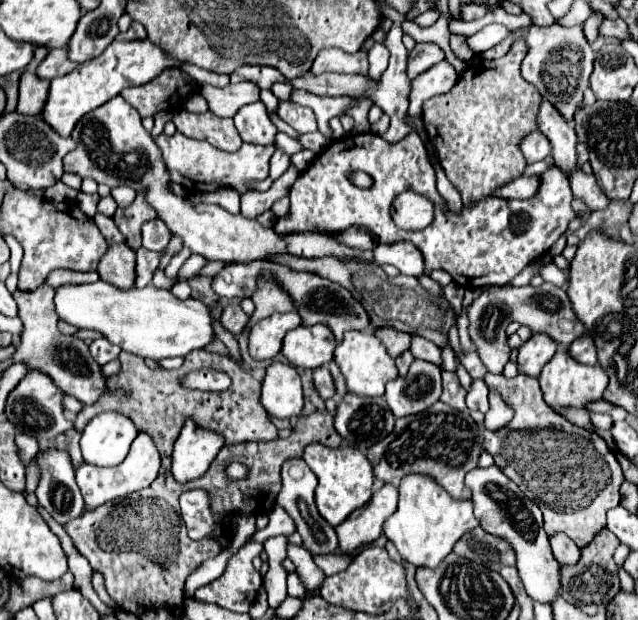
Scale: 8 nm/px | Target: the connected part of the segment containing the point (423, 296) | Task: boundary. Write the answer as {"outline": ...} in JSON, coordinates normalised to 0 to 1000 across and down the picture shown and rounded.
{"outline":[[[455,410],[455,413],[442,413],[442,416],[436,413],[436,426],[439,423],[455,429],[458,435],[476,435],[476,439],[498,442],[498,445],[514,448],[514,452],[539,461],[542,468],[549,468],[555,474],[555,481],[561,481],[561,487],[567,487],[567,494],[574,497],[586,532],[599,529],[599,526],[614,526],[621,532],[639,535],[639,539],[655,539],[655,542],[680,552],[690,561],[696,561],[702,555],[702,532],[712,526],[715,506],[696,477],[680,477],[677,471],[661,465],[655,448],[630,445],[630,442],[614,448],[592,426],[536,423],[527,416],[483,419],[483,416]]]}

